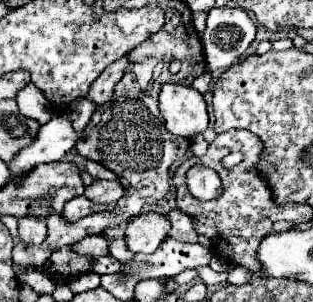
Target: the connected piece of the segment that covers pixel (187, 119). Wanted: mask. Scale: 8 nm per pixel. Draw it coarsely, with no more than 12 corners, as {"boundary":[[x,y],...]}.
{"boundary":[[167,83],[159,111],[171,135],[191,139],[209,125],[193,87]]}

